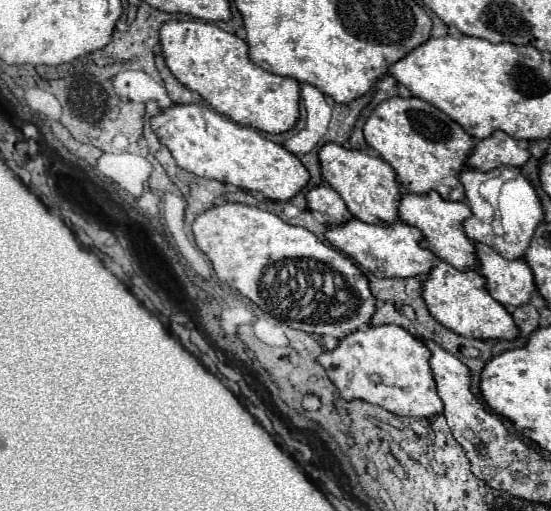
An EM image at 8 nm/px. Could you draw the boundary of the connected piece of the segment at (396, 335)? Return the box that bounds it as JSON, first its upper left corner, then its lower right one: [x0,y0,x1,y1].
[318,325,444,419]

